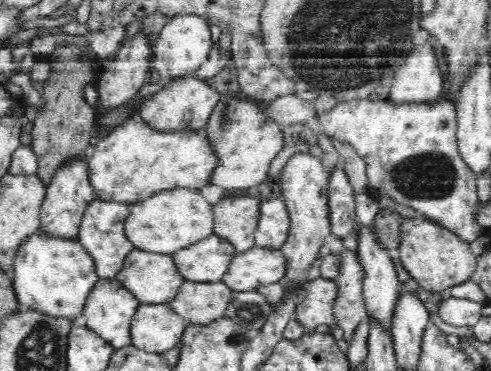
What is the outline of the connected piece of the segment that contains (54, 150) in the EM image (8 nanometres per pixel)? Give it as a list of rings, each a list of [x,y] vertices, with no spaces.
[[[55,51],[47,56],[48,61],[53,67],[49,81],[45,81],[45,107],[41,113],[37,113],[36,118],[32,118],[32,150],[35,152],[38,161],[36,174],[45,184],[45,187],[51,183],[55,171],[59,167],[63,167],[67,163],[67,159],[79,159],[79,155],[85,157],[90,150],[91,131],[93,125],[96,125],[95,111],[92,105],[87,105],[81,97],[81,89],[85,83],[91,83],[93,79],[93,63],[89,61],[71,61],[75,65],[69,63],[69,59],[53,59]]]

